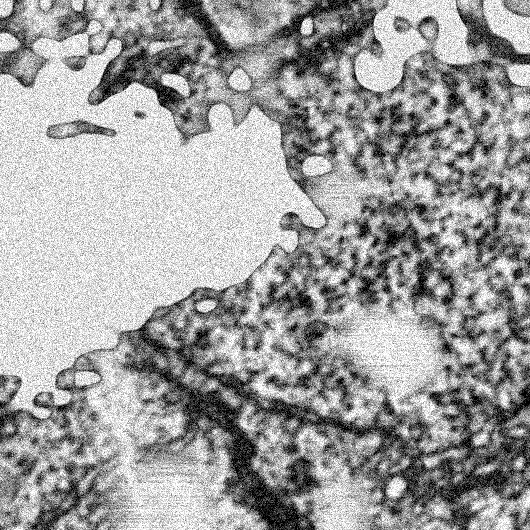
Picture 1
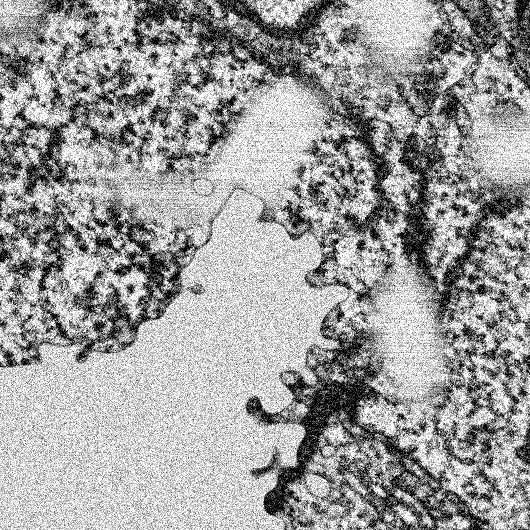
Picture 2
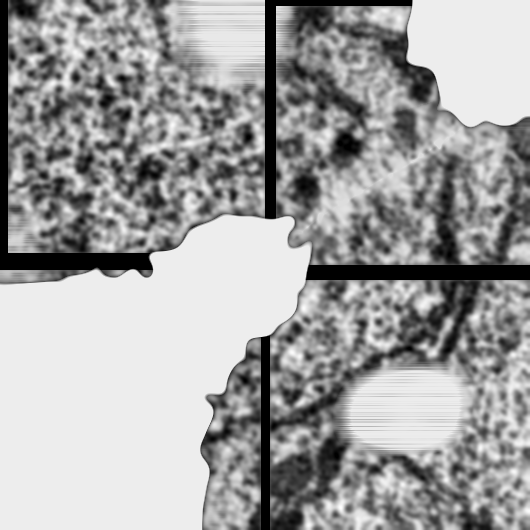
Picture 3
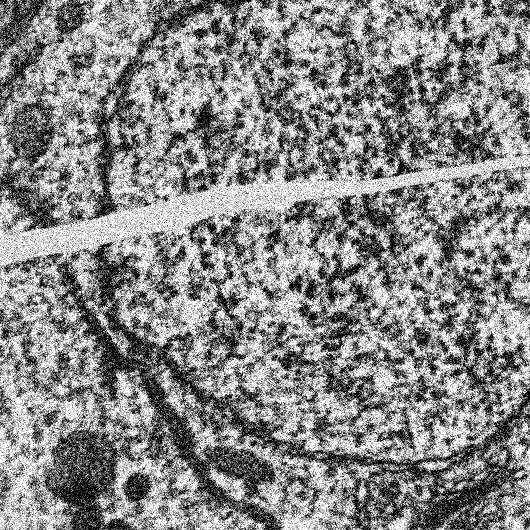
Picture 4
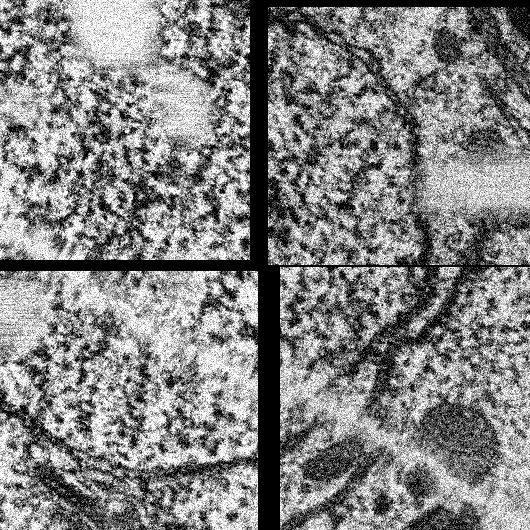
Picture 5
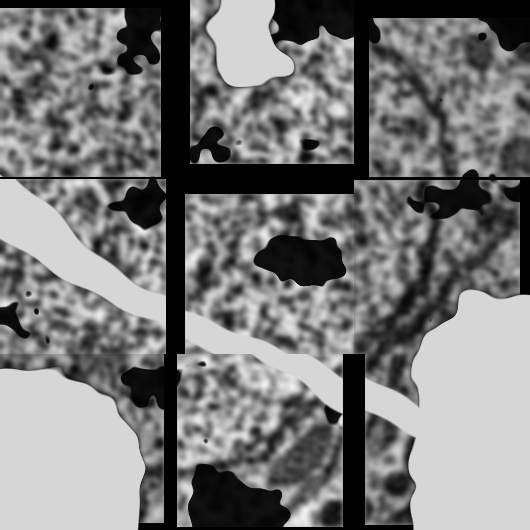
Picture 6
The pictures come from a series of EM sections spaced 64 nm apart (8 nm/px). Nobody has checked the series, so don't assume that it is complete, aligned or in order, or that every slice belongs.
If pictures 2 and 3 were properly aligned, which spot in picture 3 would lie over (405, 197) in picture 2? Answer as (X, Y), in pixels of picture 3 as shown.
(426, 207)

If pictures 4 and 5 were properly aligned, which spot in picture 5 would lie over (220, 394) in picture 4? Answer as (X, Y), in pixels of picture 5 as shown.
(314, 379)

